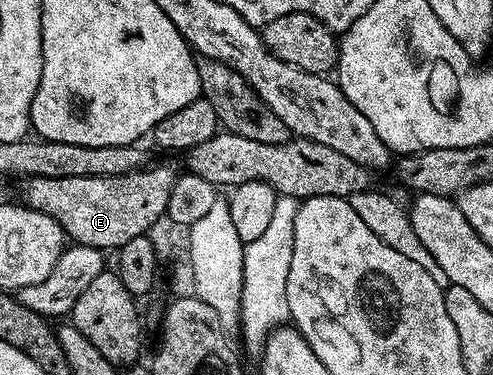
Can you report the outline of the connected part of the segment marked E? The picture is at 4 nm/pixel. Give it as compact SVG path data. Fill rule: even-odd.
M157 164L129 172L125 176L84 176L83 178L43 178L20 181L24 207L47 214L59 222L74 245L116 250L131 238L146 235L157 219L166 215L168 198L179 172L169 164Z

